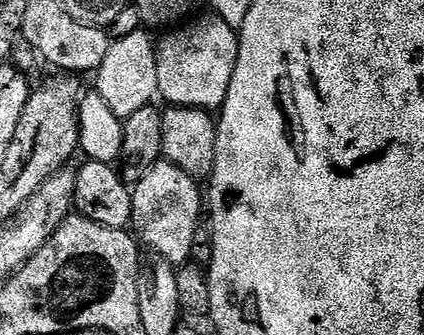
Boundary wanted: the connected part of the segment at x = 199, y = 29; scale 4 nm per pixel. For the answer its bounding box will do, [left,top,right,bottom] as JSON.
[158,17,239,112]

